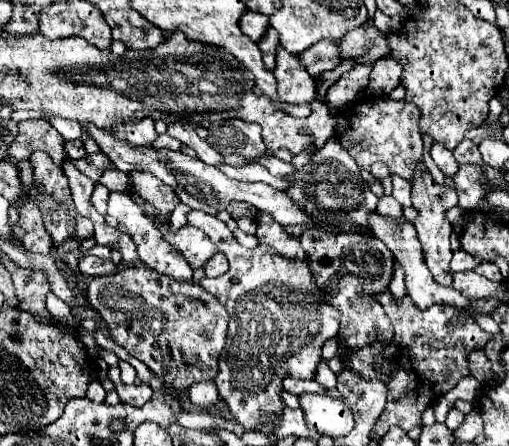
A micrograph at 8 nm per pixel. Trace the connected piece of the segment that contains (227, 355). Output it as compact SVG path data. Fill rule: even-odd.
M191 210L187 218L191 226L207 232L217 250L229 258L229 270L223 276L201 280L201 288L215 296L229 312L227 342L219 356L219 372L215 376L219 396L227 402L233 418L245 430L263 430L267 416L273 416L275 424L279 424L277 416L285 408L279 396L283 392L283 378L293 376L311 380L315 376L317 364L321 362L321 346L339 334L339 310L335 310L335 306L327 306L327 302L319 298L319 288L313 282L307 258L303 262L295 262L295 258L283 258L281 254L275 254L271 246L263 244L259 244L255 250L247 250L233 238L227 224L199 210Z

